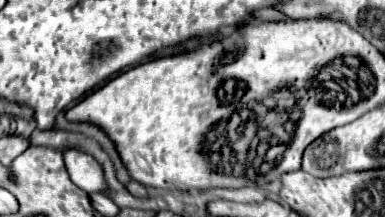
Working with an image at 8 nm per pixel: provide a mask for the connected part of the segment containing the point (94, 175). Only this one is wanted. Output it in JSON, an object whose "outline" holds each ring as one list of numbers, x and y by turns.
{"outline":[[64,151,64,167,72,183,86,193,104,193,108,189,102,165,92,155,84,151]]}

